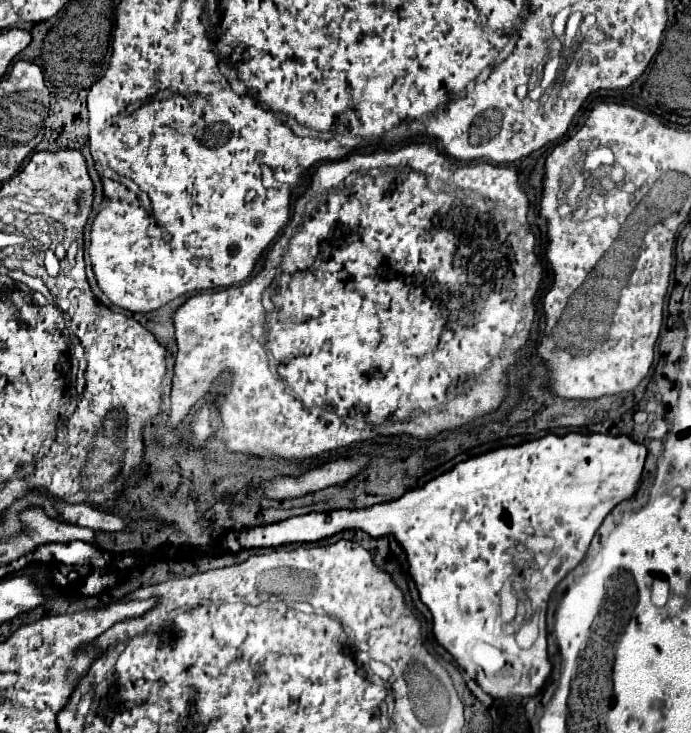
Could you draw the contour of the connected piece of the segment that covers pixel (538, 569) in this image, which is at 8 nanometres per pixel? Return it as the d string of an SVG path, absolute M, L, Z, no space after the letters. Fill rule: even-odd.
M548 434L520 446L506 446L474 456L466 462L460 462L450 472L430 480L422 488L408 490L402 498L376 504L366 510L334 510L326 514L312 512L264 528L228 532L216 552L272 548L286 542L318 542L348 528L360 528L374 538L394 534L408 554L410 574L420 590L420 598L434 616L436 640L490 696L534 696L552 672L546 654L548 598L554 586L572 568L576 568L576 560L581 562L585 557L590 540L594 538L606 514L618 502L634 496L642 478L644 460L646 448L632 442L628 436L568 434L558 438L554 434ZM528 536L531 536L531 541L526 542L525 549L532 553L519 553L514 562L506 562L508 546L518 546ZM521 590L530 598L531 606L531 617L524 621L521 620ZM438 596L446 596L448 606L444 606L444 602L438 602Z

